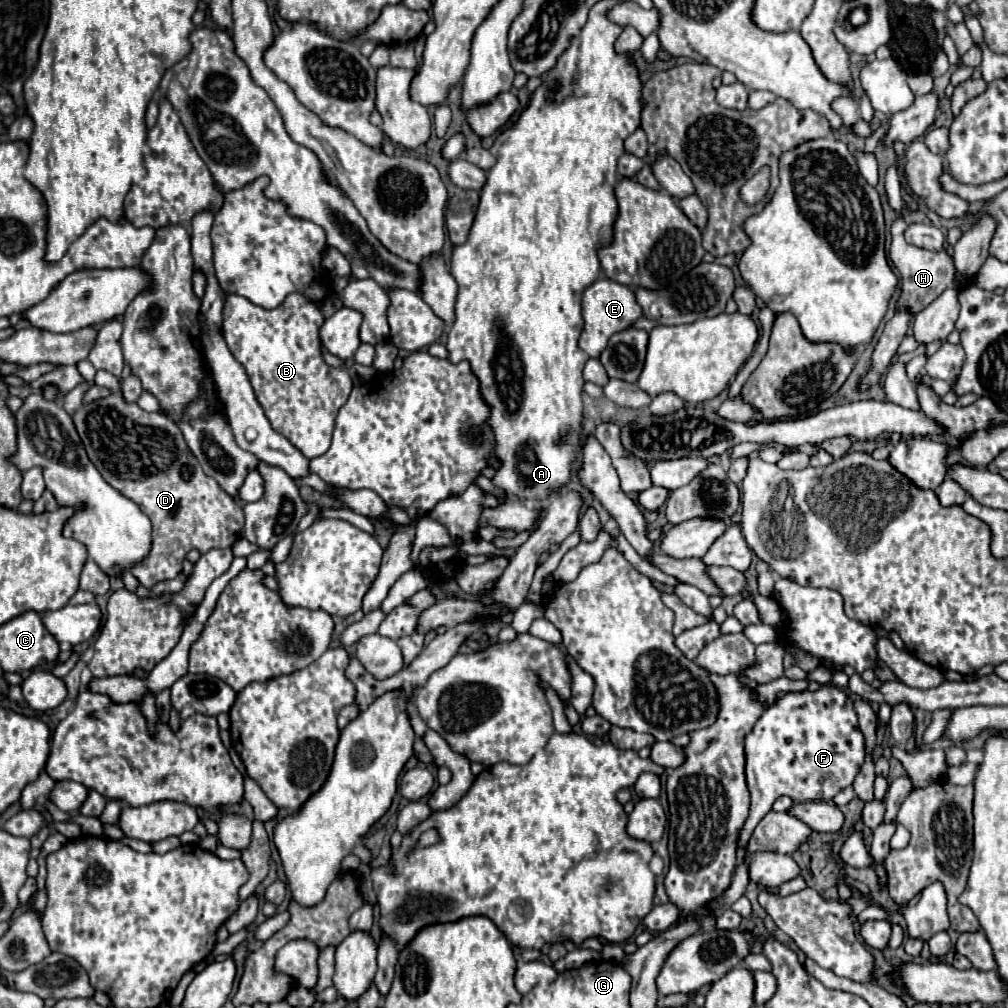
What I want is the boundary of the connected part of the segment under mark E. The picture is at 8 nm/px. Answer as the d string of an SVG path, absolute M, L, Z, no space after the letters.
M600 278L586 288L584 298L582 298L582 310L584 310L586 326L584 326L584 332L580 336L580 348L590 358L598 358L602 354L602 350L606 348L608 338L612 334L630 328L632 322L642 316L642 310L638 310L638 302L634 298L634 290L630 286L614 282L610 278Z

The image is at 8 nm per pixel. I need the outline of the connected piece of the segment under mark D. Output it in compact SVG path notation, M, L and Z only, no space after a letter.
M114 388L108 398L94 400L94 402L84 402L76 414L72 416L76 430L82 438L82 444L92 460L92 464L98 468L102 478L116 488L120 494L130 498L140 506L140 510L150 518L152 522L152 548L148 556L130 568L130 572L136 576L136 580L152 588L160 580L176 578L182 572L182 560L184 556L196 548L202 554L212 550L212 548L230 548L238 534L242 532L244 526L244 512L242 512L242 502L236 502L230 498L214 478L206 476L186 446L182 438L182 430L178 424L162 414L150 414L142 410L136 402L126 402L122 398L120 388Z

